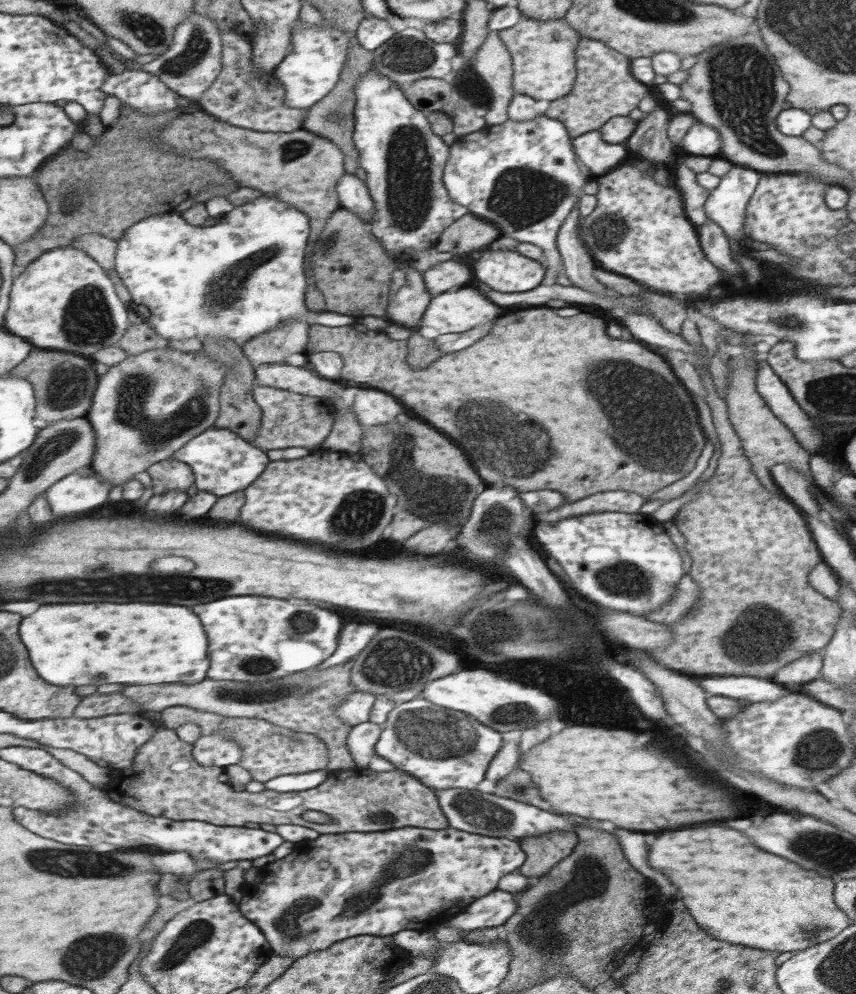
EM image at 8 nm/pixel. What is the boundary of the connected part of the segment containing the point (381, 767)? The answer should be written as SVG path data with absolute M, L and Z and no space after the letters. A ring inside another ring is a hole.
M364 722L352 727L348 735L348 747L357 767L370 768L377 772L398 770L394 764L380 761L376 754L376 744L380 741L384 726L374 722Z

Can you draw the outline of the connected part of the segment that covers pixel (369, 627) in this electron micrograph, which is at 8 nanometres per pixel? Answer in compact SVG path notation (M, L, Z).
M357 622L347 624L343 628L338 650L325 663L320 664L318 669L326 669L353 660L369 646L369 643L377 636L377 632L379 632L377 624L357 624Z

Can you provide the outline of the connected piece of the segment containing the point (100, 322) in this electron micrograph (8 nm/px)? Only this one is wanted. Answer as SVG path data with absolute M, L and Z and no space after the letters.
M73 245L54 248L42 254L14 280L10 294L10 310L3 326L13 334L27 339L33 346L51 351L71 350L80 355L91 356L106 346L119 345L130 327L129 314L121 302L113 280L106 268L84 250Z

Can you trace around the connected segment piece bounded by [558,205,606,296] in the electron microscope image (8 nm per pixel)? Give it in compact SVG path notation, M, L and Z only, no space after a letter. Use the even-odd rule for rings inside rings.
M575 205L574 210L567 216L558 231L558 253L563 262L562 269L565 276L577 288L589 290L590 293L598 296L605 296L605 287L591 277L593 262L591 262L591 256L585 250L583 242L579 240L578 224L581 217L577 207L578 205ZM589 278L591 278L591 282L589 282Z

